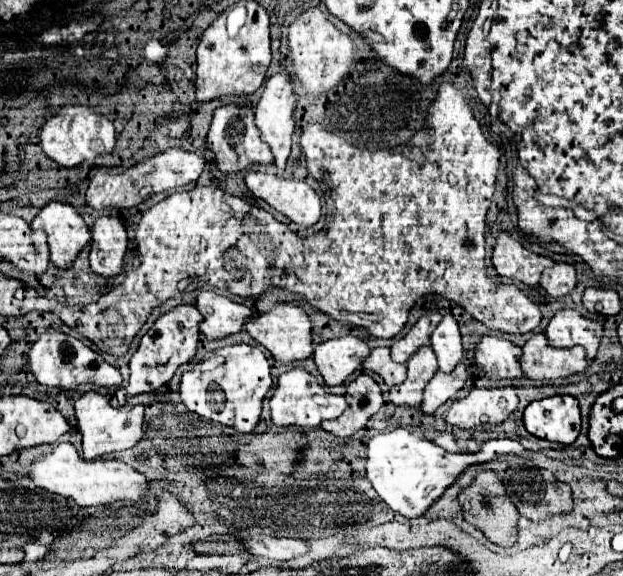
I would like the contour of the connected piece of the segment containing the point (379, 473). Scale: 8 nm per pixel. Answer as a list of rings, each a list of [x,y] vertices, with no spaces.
[[[397,427],[389,433],[371,437],[367,441],[365,477],[371,481],[379,497],[397,513],[405,517],[417,517],[427,511],[427,507],[441,497],[441,493],[455,481],[455,477],[473,463],[491,461],[497,455],[529,455],[519,441],[513,439],[489,439],[479,443],[475,453],[449,453],[433,441],[419,439],[405,427]]]

